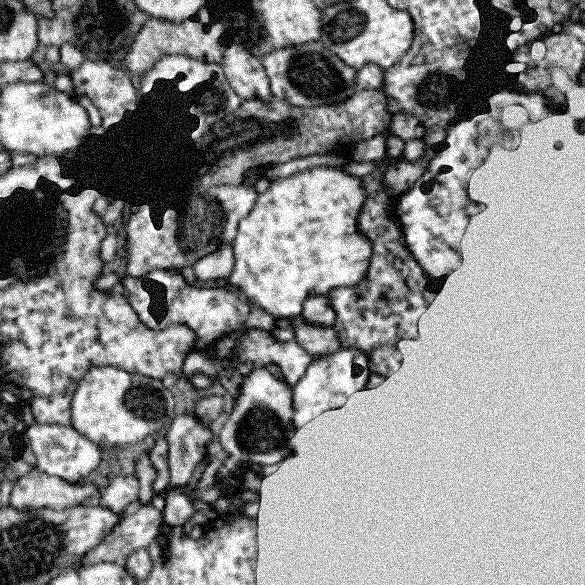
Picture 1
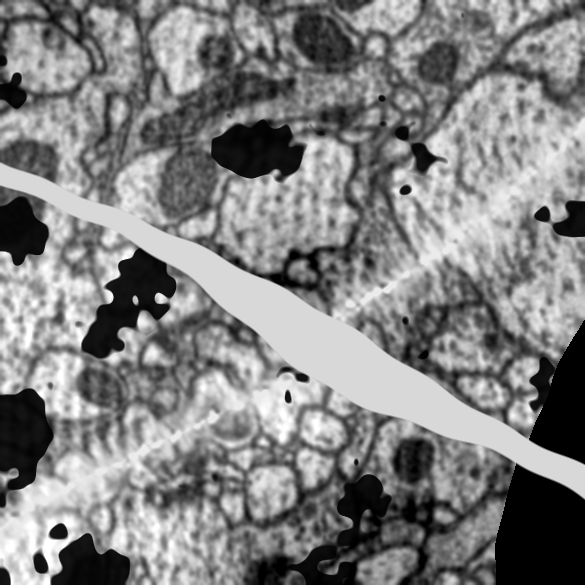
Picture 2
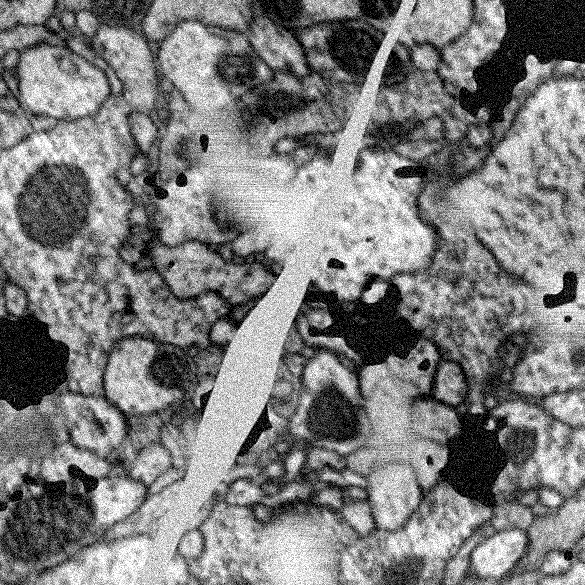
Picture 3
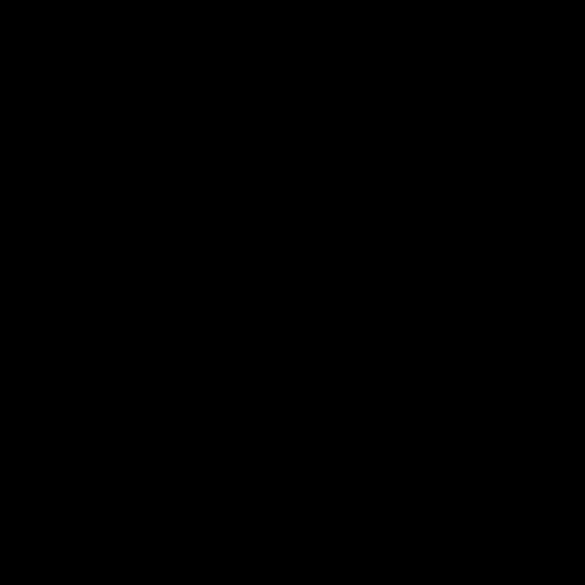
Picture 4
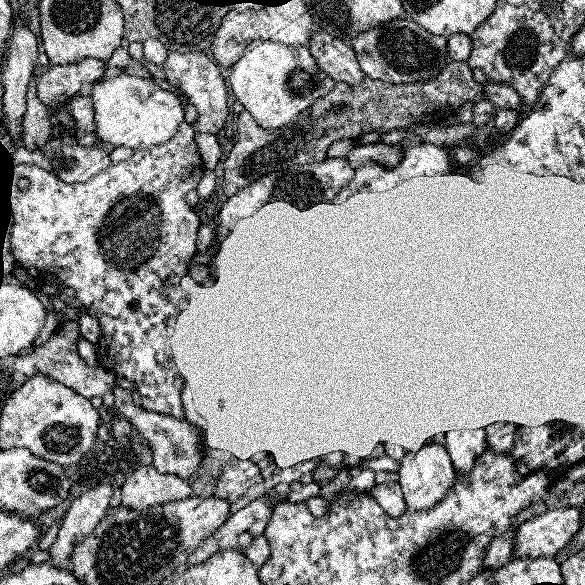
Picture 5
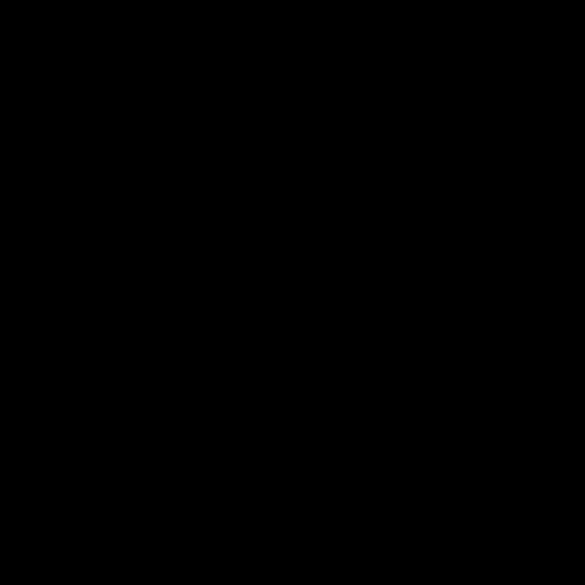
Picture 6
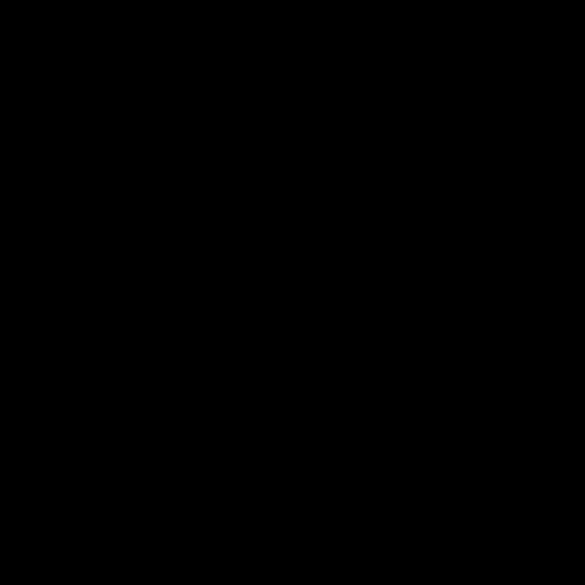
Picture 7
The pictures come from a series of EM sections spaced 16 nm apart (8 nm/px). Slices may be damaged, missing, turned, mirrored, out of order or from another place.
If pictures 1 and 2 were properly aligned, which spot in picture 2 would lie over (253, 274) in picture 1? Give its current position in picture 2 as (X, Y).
(237, 236)

